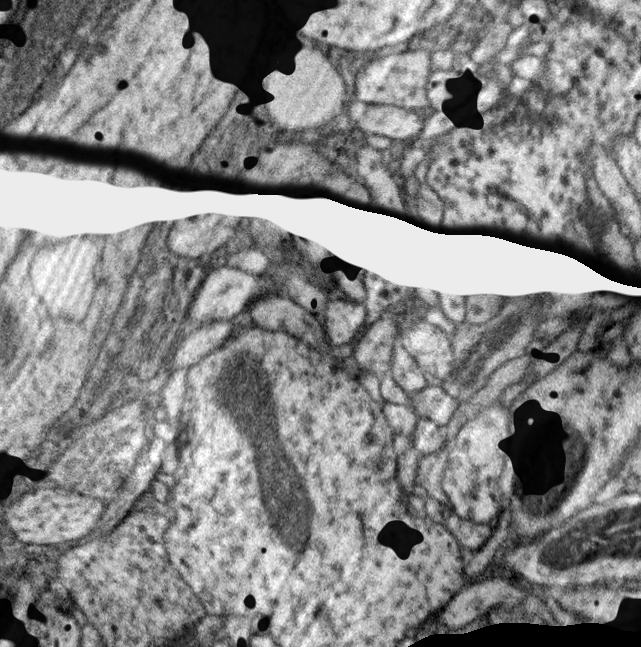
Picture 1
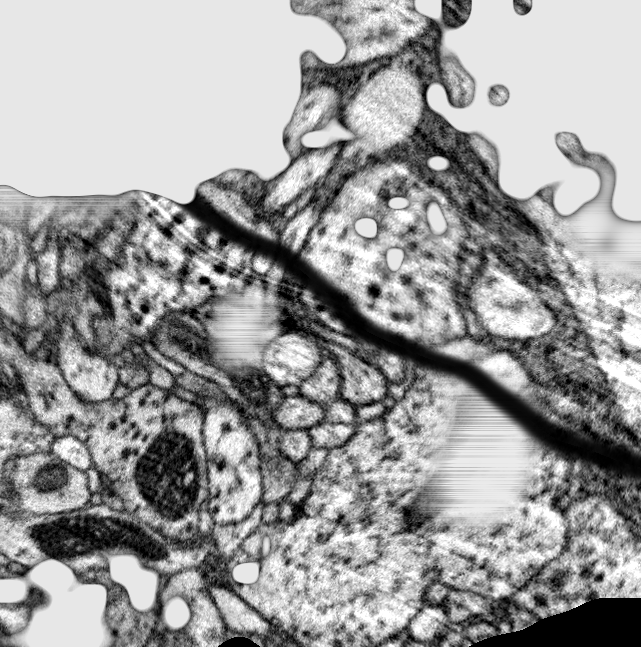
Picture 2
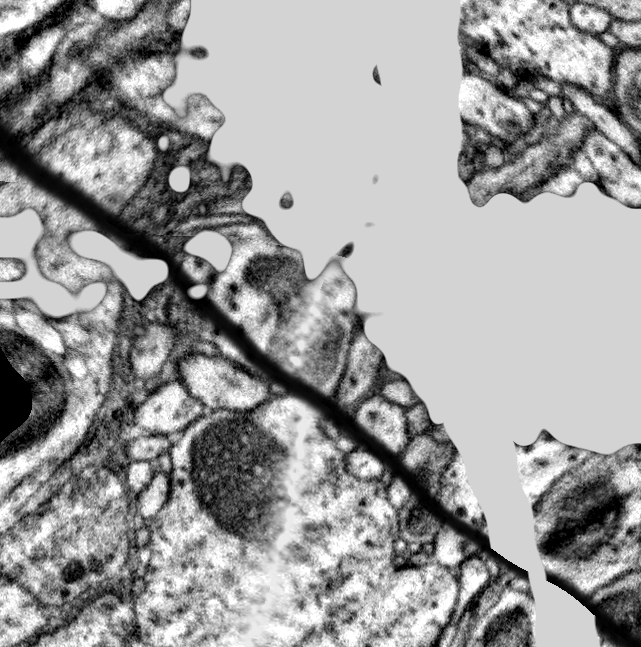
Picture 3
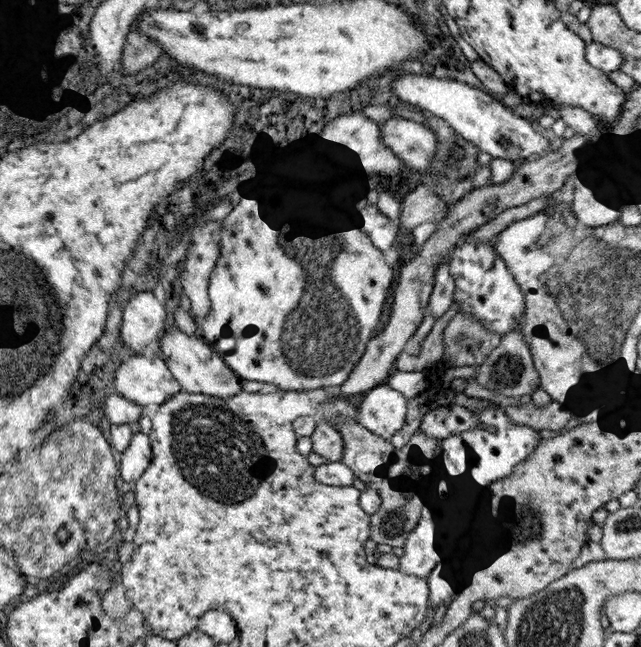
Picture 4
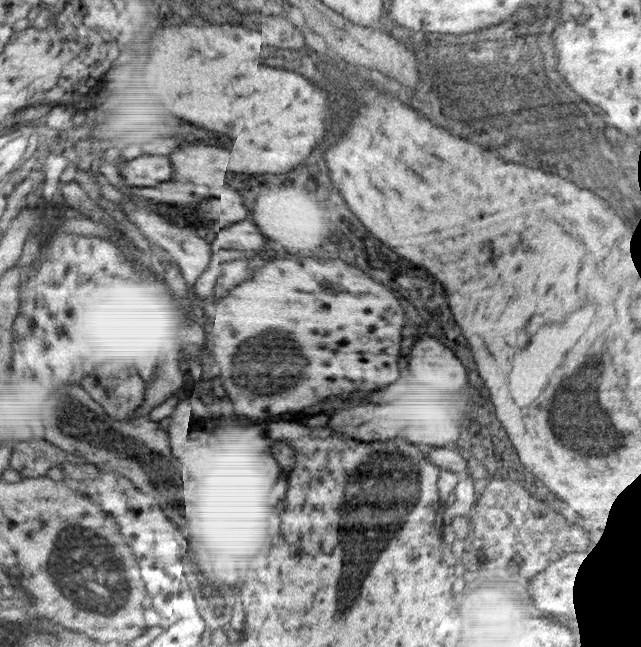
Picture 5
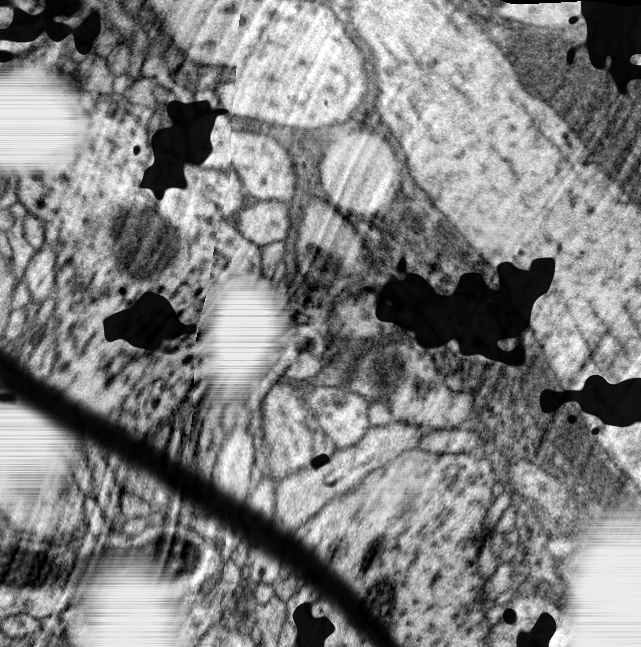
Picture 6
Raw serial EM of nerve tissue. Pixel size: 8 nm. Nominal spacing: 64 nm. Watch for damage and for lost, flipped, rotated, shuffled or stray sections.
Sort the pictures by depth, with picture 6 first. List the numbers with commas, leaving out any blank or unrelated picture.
6, 1, 2, 5, 3, 4

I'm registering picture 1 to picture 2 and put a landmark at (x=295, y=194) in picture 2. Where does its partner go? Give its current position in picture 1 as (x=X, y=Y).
(x=376, y=129)

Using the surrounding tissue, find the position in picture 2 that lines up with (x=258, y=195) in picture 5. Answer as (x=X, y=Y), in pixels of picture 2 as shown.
(x=364, y=87)

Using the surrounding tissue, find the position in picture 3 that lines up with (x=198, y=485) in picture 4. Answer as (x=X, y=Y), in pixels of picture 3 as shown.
(x=218, y=515)

